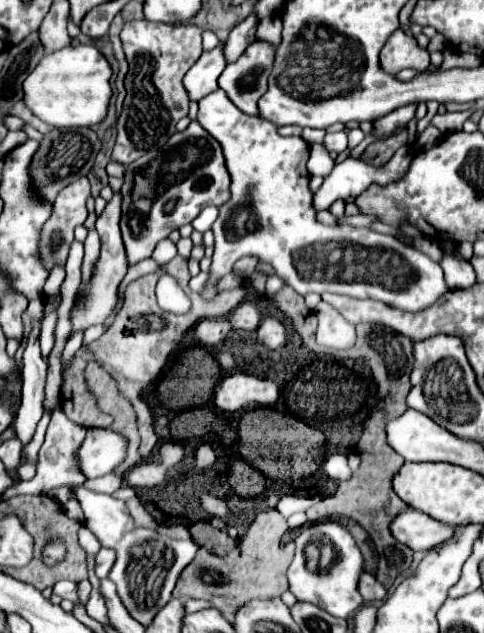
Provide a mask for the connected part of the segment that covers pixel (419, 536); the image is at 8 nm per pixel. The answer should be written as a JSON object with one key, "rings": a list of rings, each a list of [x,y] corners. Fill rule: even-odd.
{"rings":[[[408,509],[400,513],[392,521],[392,535],[408,545],[412,551],[430,551],[432,547],[452,539],[456,535],[456,527],[440,523],[418,509]]]}

